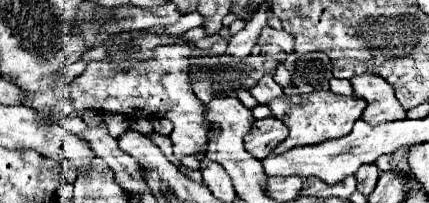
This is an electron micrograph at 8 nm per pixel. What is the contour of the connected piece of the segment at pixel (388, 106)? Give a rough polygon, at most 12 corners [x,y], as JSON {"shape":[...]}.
{"shape":[[380,75],[350,79],[368,103],[364,121],[382,123],[406,117],[394,87]]}

